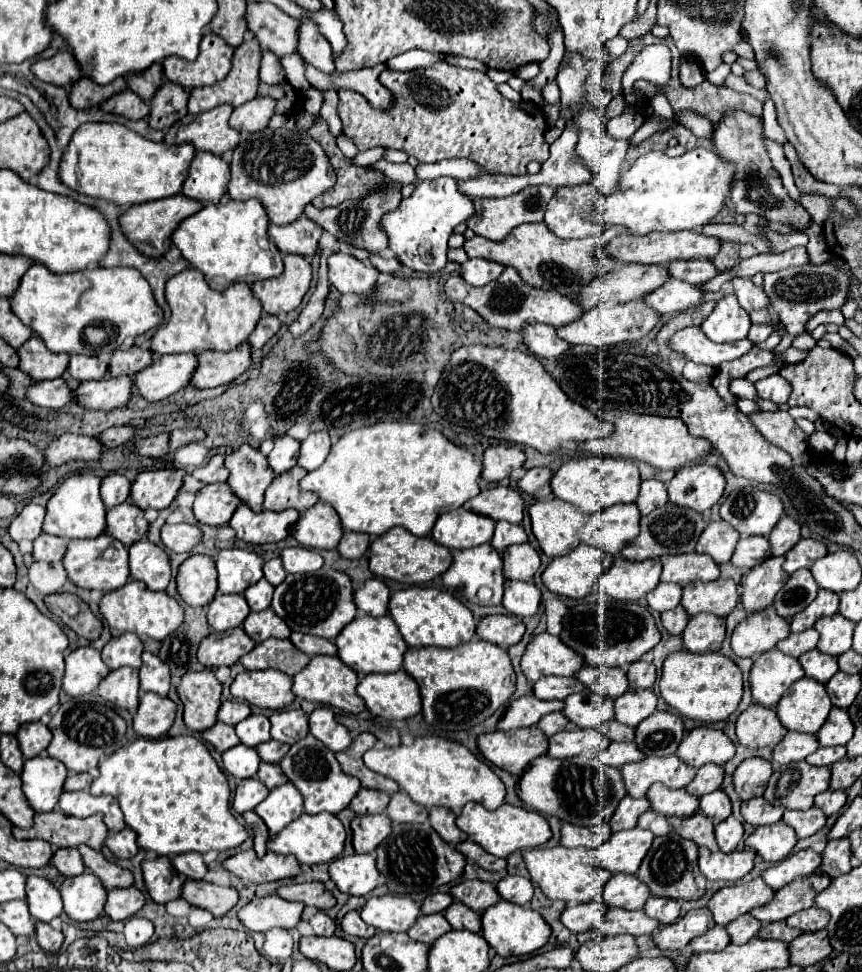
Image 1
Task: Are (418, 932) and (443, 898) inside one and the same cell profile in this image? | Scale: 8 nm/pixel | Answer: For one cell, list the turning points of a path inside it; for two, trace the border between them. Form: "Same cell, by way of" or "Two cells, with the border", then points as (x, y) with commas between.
Two cells, with the border (421, 914), (434, 915), (444, 913)

